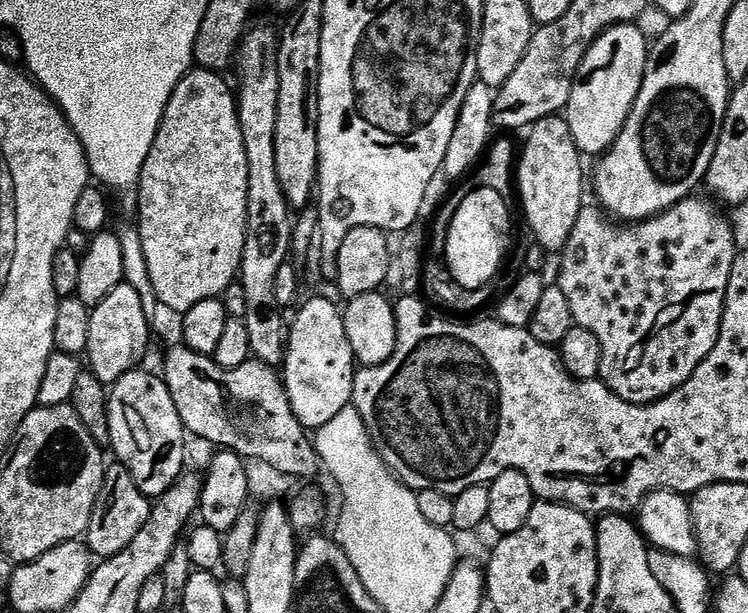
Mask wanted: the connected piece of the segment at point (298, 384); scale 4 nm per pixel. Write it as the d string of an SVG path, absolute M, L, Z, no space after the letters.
M328 300L306 301L297 310L292 322L290 320L282 355L282 392L287 407L291 408L296 421L303 424L305 429L319 428L338 410L340 395L343 392L345 395L350 380L348 360L350 361L350 353L344 340L341 311Z

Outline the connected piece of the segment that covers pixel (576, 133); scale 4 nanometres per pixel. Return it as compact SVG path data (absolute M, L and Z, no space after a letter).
M632 22L614 24L605 28L583 49L584 57L576 68L572 89L568 92L568 105L562 111L562 119L568 126L572 143L579 151L581 148L584 152L603 153L612 147L613 140L620 133L620 125L626 115L626 101L629 99L628 83L632 80L632 55L640 40L636 26Z

